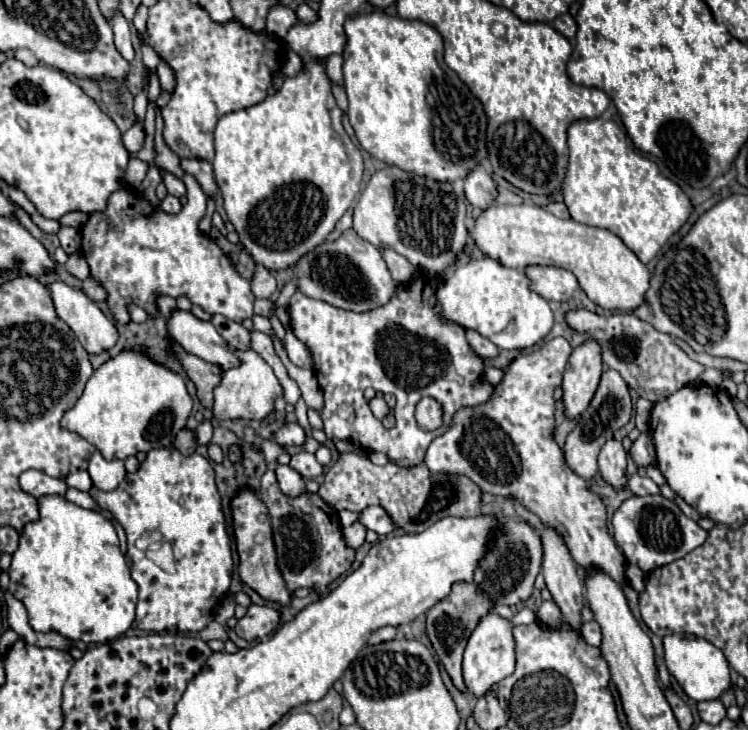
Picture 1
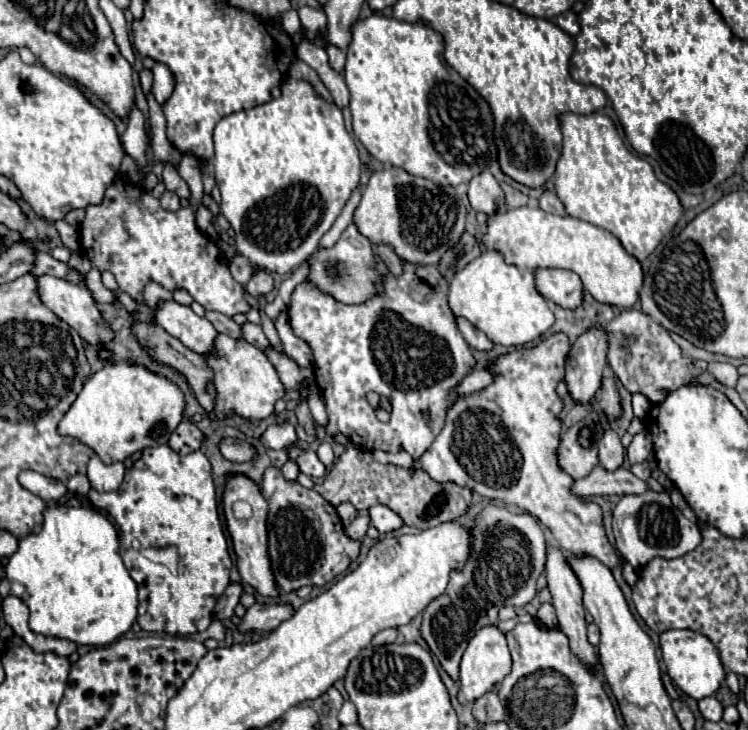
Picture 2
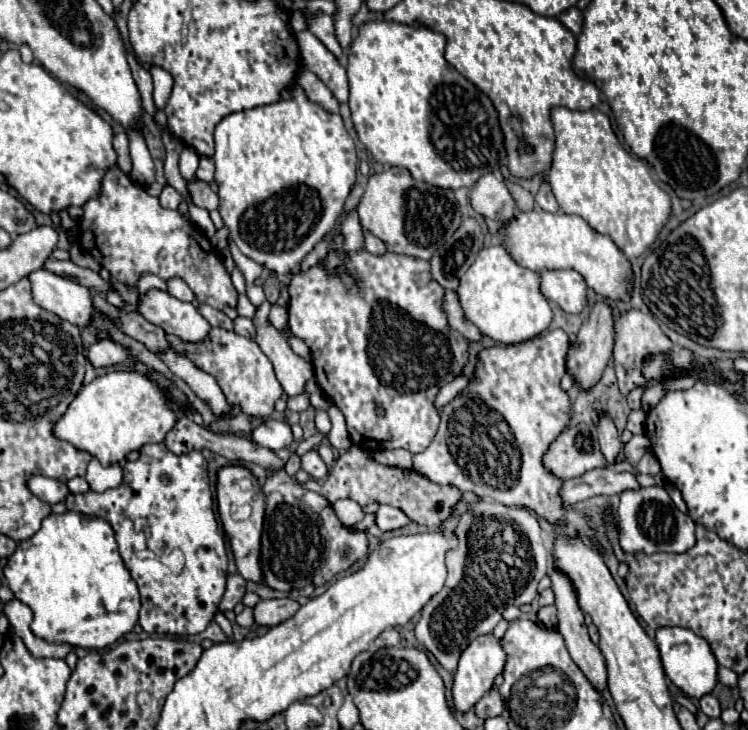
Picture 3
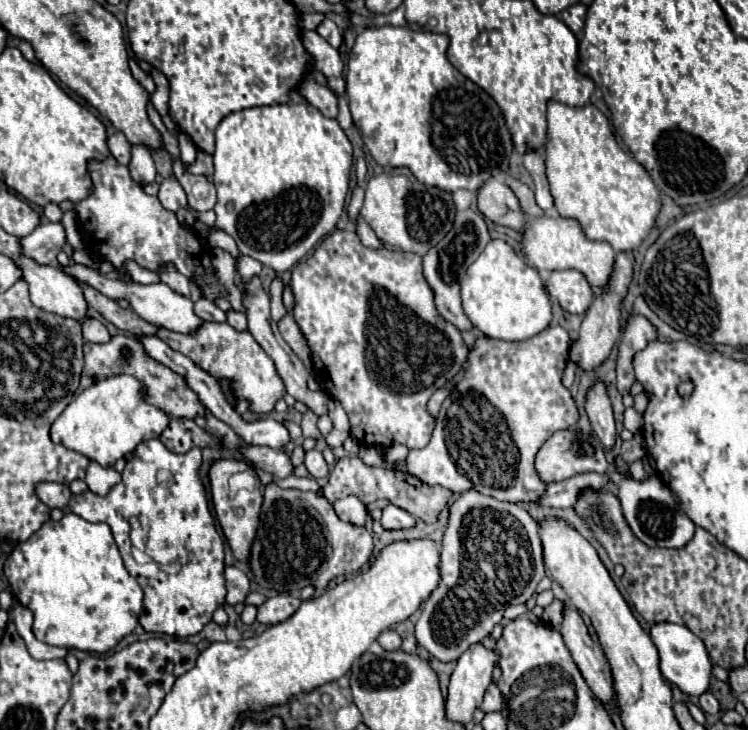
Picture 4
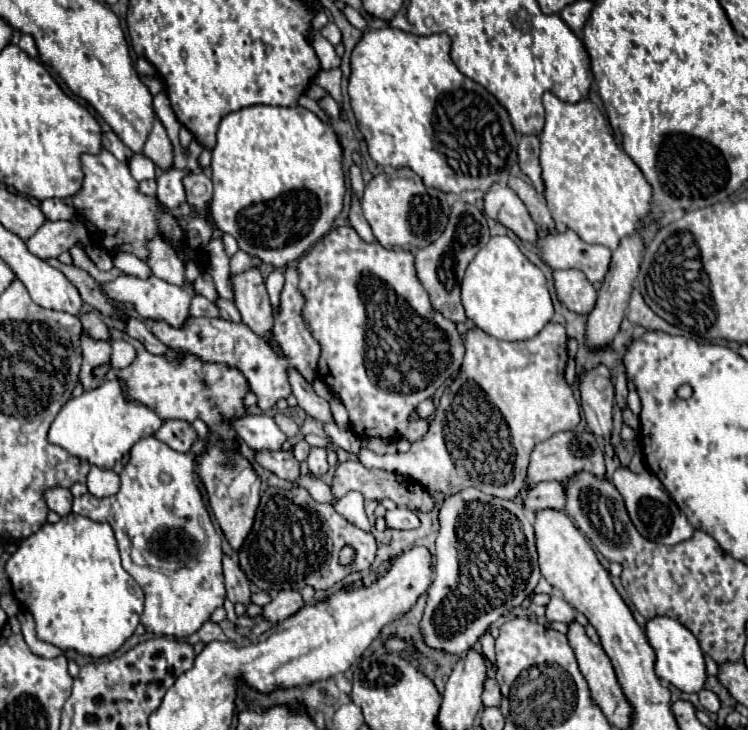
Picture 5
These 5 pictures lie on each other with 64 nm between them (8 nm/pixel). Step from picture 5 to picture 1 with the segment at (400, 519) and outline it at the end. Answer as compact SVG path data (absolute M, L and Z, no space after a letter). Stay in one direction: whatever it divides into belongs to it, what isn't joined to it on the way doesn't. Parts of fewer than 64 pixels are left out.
M370 506L366 510L360 512L360 518L358 522L366 528L366 530L374 530L378 536L386 536L390 534L396 526L394 522L388 518L388 514L384 512L384 508L380 506Z

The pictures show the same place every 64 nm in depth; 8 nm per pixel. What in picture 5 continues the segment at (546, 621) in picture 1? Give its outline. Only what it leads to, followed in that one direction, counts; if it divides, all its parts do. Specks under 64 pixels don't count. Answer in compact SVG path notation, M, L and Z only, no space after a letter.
M552 596L548 606L546 606L546 620L548 622L562 622L562 624L570 624L574 620L574 610L568 602L564 602L562 598Z

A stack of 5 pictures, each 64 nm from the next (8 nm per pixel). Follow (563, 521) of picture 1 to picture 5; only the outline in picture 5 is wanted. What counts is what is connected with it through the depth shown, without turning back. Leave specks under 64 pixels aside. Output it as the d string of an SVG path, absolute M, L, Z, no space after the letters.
M552 322L524 342L504 342L482 330L468 332L462 370L444 390L426 436L404 454L390 456L362 448L358 460L366 468L410 476L426 490L444 496L474 486L496 498L518 498L532 488L526 480L532 448L556 432L574 430L580 422L580 406L564 380L566 342L564 326Z

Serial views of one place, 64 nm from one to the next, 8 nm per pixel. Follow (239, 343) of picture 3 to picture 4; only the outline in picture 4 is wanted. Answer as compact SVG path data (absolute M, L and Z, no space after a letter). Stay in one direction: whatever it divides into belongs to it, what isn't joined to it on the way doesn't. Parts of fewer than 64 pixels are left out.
M204 322L196 334L176 334L170 330L158 330L160 340L164 340L172 350L188 356L196 366L212 374L216 380L230 382L230 396L236 400L248 400L250 410L256 414L270 414L276 400L284 396L284 382L280 380L274 362L268 354L254 342L250 332L236 332L230 324Z

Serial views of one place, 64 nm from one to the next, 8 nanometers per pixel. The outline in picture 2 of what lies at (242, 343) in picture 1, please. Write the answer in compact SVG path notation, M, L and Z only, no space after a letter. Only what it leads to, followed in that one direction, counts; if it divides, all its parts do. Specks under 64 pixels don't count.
M206 312L206 318L212 322L212 326L220 332L220 334L226 334L226 336L232 336L234 340L240 340L242 338L242 326L238 326L232 318L220 314L220 312Z

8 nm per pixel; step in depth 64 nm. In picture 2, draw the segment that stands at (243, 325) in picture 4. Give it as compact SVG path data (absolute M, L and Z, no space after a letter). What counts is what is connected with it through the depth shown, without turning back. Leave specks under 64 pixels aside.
M246 322L244 326L242 326L242 334L244 334L244 340L248 340L252 346L256 346L256 348L260 348L262 352L268 352L268 338L266 338L266 334L262 332L262 328L258 326L258 324L250 324L250 322Z

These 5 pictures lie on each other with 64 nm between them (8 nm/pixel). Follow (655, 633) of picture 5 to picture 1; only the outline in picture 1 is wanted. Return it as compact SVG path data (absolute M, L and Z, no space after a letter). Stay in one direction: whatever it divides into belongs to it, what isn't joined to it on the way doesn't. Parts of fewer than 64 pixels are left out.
M670 634L664 638L664 654L666 654L666 666L668 666L670 674L678 680L682 690L696 702L716 700L732 686L730 664L726 660L724 652L704 638Z

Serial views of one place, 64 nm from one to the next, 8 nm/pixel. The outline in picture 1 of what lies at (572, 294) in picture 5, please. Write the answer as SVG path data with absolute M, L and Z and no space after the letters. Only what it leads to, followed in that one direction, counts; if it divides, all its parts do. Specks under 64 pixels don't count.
M528 266L526 276L530 278L532 290L546 300L566 302L578 288L578 280L572 272L556 266Z

